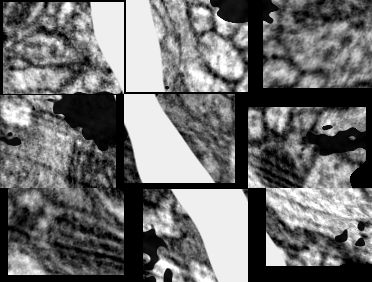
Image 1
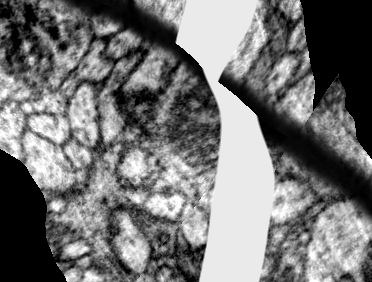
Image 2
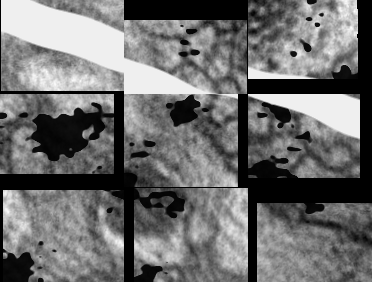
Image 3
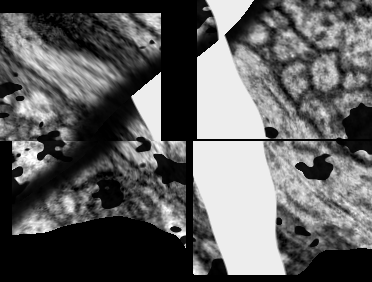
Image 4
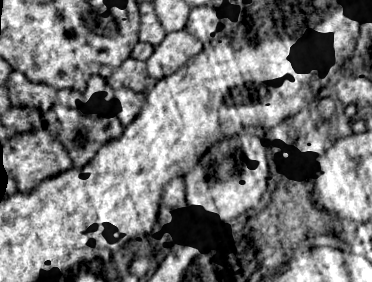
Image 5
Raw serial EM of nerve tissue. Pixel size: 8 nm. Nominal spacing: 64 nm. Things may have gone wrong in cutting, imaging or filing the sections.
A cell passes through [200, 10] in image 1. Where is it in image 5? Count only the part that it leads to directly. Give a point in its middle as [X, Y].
[207, 22]

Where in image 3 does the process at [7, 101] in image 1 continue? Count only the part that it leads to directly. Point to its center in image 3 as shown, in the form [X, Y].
[29, 158]

